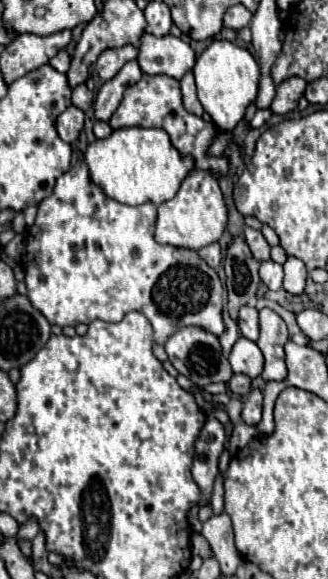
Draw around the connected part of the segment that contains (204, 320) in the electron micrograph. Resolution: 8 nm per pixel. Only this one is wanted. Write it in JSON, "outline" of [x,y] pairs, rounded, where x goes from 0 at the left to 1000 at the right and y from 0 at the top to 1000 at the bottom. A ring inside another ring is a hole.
{"outline":[[[256,276],[232,280],[195,297],[165,321],[165,332],[116,356],[104,387],[79,401],[79,442],[73,470],[85,515],[98,528],[171,563],[274,560],[280,553],[366,556],[390,539],[433,539],[463,566],[470,591],[500,594],[530,570],[555,563],[616,563],[652,580],[683,577],[683,494],[665,473],[610,446],[591,432],[482,421],[470,411],[476,352],[439,349],[427,356],[366,352],[317,335],[317,328],[280,314],[274,294]]]}

